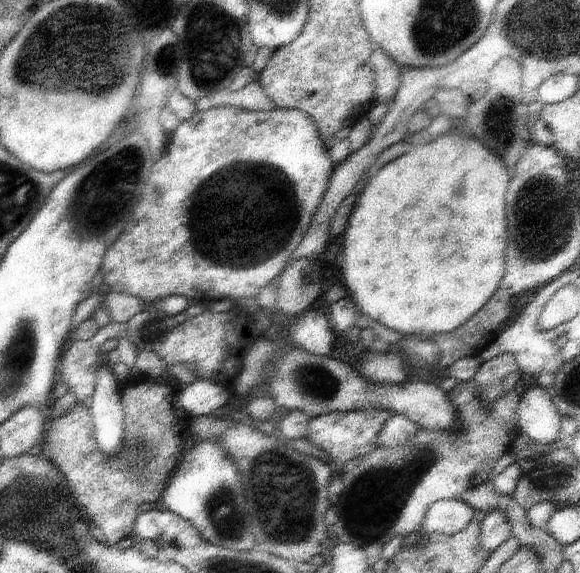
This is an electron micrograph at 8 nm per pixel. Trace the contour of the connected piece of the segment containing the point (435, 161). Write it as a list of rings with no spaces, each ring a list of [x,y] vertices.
[[[451,130],[449,134],[429,142],[429,144],[411,144],[407,142],[407,152],[403,156],[399,156],[393,162],[387,162],[377,174],[373,174],[373,178],[369,180],[369,184],[365,186],[365,190],[359,196],[359,202],[349,218],[349,226],[343,232],[341,240],[345,242],[345,260],[341,266],[341,276],[343,276],[343,284],[347,286],[347,292],[351,294],[357,312],[363,312],[365,316],[369,316],[371,320],[397,330],[403,336],[415,336],[415,334],[425,334],[425,336],[439,336],[439,334],[447,334],[453,332],[457,328],[461,328],[465,322],[469,322],[469,318],[473,318],[485,304],[487,300],[497,292],[503,274],[505,274],[505,252],[507,252],[507,222],[505,222],[505,196],[507,196],[507,188],[509,188],[511,176],[503,164],[503,160],[489,150],[485,144],[481,144],[481,140],[467,136],[459,130]]]

